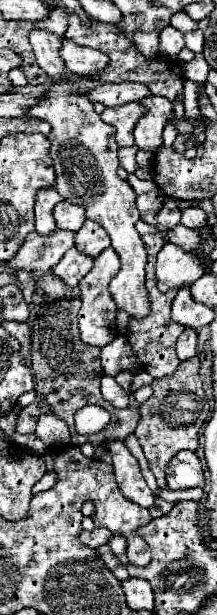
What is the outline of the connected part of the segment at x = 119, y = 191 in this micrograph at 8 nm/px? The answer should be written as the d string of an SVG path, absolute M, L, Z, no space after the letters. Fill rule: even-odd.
M32 31L30 33L30 43L34 47L34 53L36 53L36 61L38 65L54 79L52 81L52 87L44 93L44 97L28 107L28 115L30 117L36 117L36 119L42 119L42 121L48 121L52 131L50 131L50 157L54 159L54 169L56 169L56 189L62 197L66 197L68 201L76 203L76 205L82 205L86 207L86 217L100 223L106 233L110 235L112 239L112 247L114 251L120 255L120 261L122 261L122 267L118 271L118 275L110 281L110 293L118 305L120 311L126 311L130 317L134 319L144 319L148 313L150 313L150 299L148 299L148 289L144 285L144 267L146 267L146 247L140 239L140 235L136 233L134 229L134 223L140 219L140 213L136 209L136 193L134 189L122 181L118 175L116 175L116 169L118 169L118 155L116 155L116 141L114 141L114 127L110 127L108 123L104 123L100 119L100 115L94 111L90 99L86 99L86 95L80 93L80 89L76 87L74 81L68 81L66 77L66 65L62 63L62 57L60 57L60 47L62 47L62 39L48 33L48 31Z

